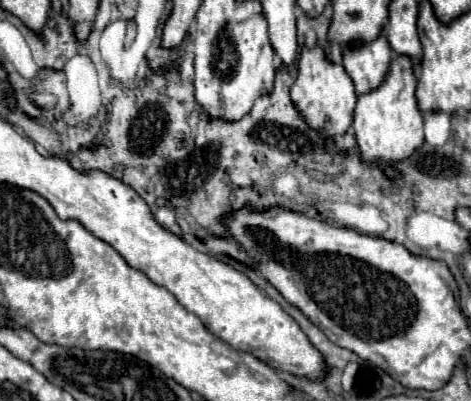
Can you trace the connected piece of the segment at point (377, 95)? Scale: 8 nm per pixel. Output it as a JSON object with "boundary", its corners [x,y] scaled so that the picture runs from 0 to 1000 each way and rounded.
{"boundary":[[[839,140],[826,155],[826,180],[805,219],[775,229],[758,244],[749,324],[766,369],[766,394],[800,404],[817,419],[822,439],[843,439],[839,419],[822,419],[826,399],[868,394],[898,359],[898,284],[885,259],[885,195],[868,140]]]}

